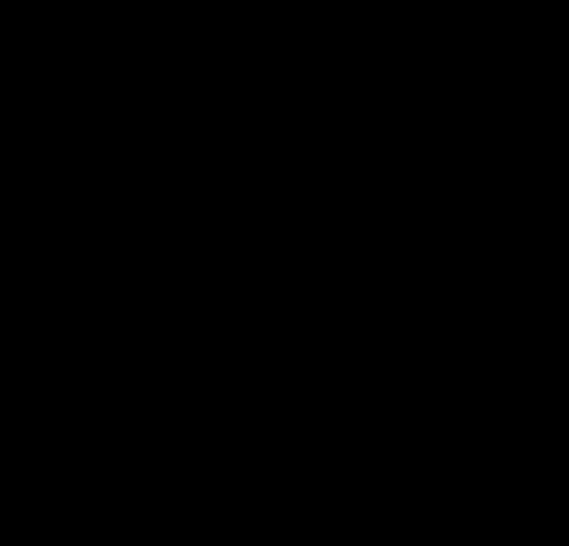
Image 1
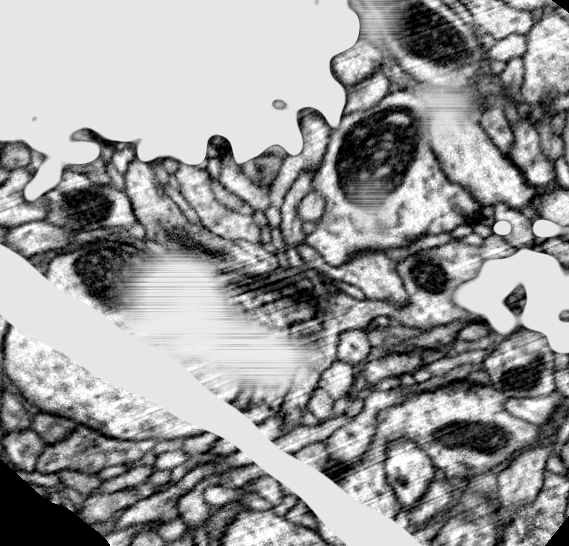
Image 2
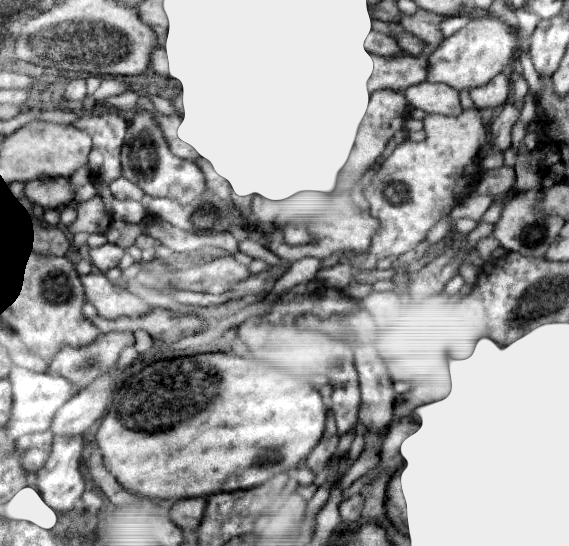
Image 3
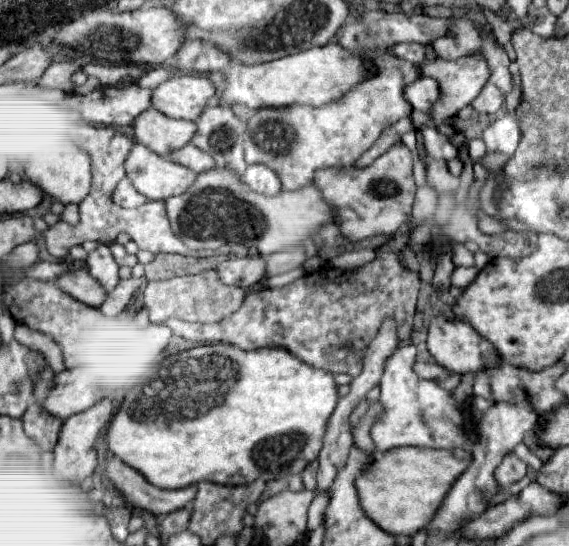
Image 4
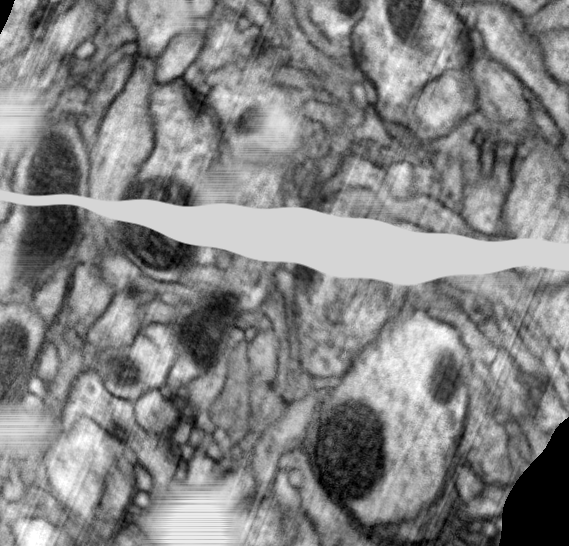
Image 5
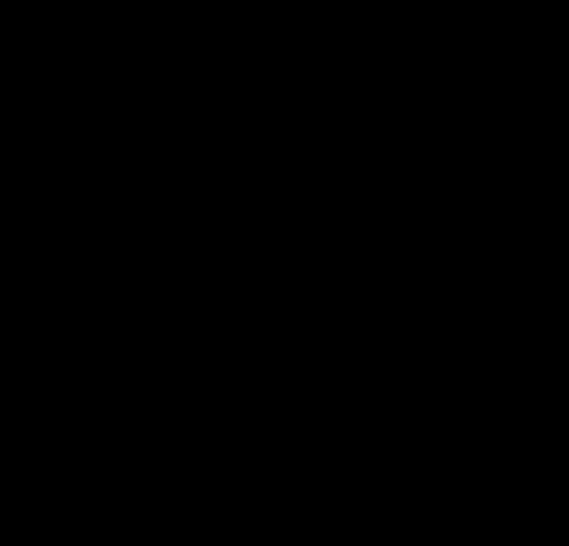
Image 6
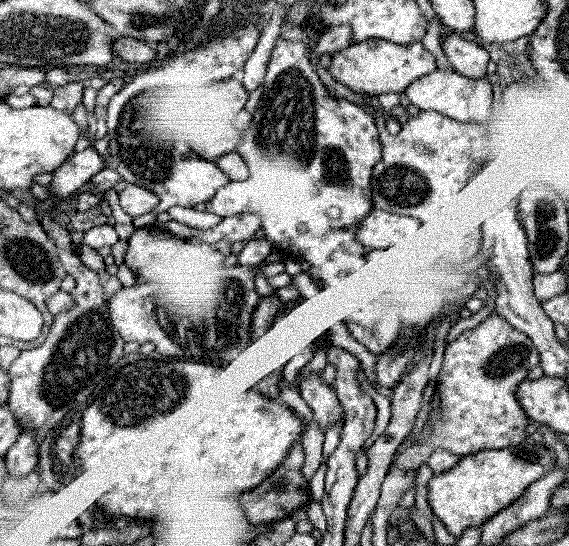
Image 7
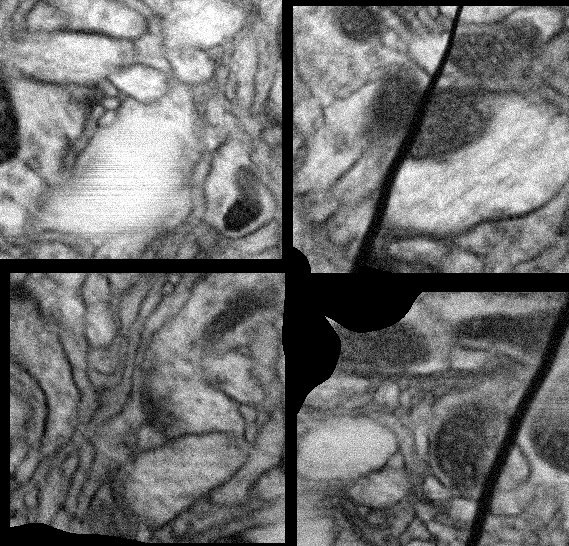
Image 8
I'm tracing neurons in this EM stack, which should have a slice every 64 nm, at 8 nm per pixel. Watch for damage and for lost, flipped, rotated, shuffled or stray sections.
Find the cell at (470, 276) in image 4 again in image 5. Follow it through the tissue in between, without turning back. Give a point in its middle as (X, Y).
(358, 94)

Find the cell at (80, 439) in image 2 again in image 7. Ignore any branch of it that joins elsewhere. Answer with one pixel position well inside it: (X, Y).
(285, 491)

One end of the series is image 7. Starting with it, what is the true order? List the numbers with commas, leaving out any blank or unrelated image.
7, 8, 2, 3, 5, 4

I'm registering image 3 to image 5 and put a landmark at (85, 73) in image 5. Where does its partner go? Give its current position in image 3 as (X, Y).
(386, 15)

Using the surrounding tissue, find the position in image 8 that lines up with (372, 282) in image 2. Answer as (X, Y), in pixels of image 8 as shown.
(60, 216)

